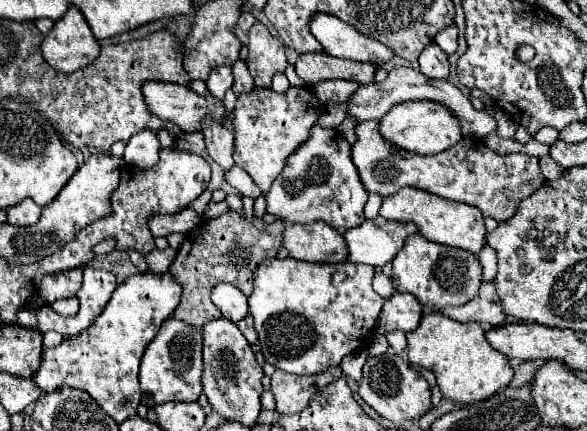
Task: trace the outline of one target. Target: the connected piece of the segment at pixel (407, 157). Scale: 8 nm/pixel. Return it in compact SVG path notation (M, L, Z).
M378 120L360 122L356 126L356 136L358 138L352 144L354 166L358 168L366 192L380 194L382 198L396 194L404 186L410 186L448 200L466 202L480 208L484 216L490 216L496 222L506 222L516 212L520 200L528 198L546 182L540 174L538 158L520 152L498 154L490 150L482 140L462 138L456 146L440 154L420 156L382 140L378 132Z

